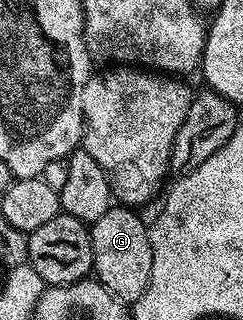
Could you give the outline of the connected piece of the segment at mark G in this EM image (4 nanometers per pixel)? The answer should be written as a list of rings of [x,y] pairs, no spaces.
[[[118,203],[104,211],[104,215],[100,215],[100,219],[89,226],[96,279],[101,285],[108,287],[112,295],[127,303],[137,301],[138,296],[148,287],[154,258],[147,222],[142,222],[134,213],[137,212],[133,208]]]

